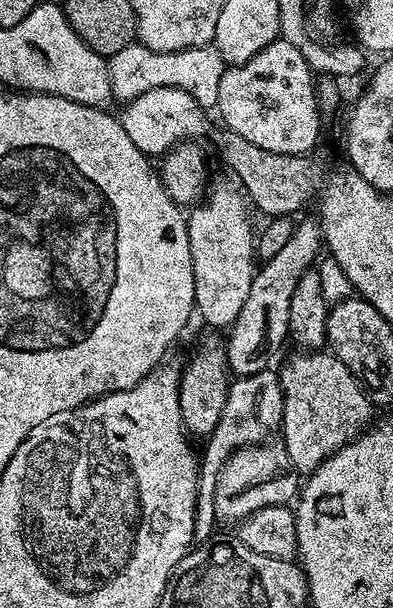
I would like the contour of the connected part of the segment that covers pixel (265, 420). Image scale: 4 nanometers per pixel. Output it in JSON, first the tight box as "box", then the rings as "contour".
{"box":[194,370,284,542],"contour":[[[267,370],[251,376],[237,377],[227,387],[224,410],[220,414],[220,422],[215,426],[205,441],[206,449],[200,452],[198,469],[198,498],[196,500],[196,518],[194,519],[194,538],[198,542],[206,542],[215,535],[214,495],[216,494],[216,478],[220,474],[222,464],[238,448],[263,443],[269,432],[277,433],[282,427],[282,411],[284,410],[284,394],[282,383],[278,380],[278,372]]]}

